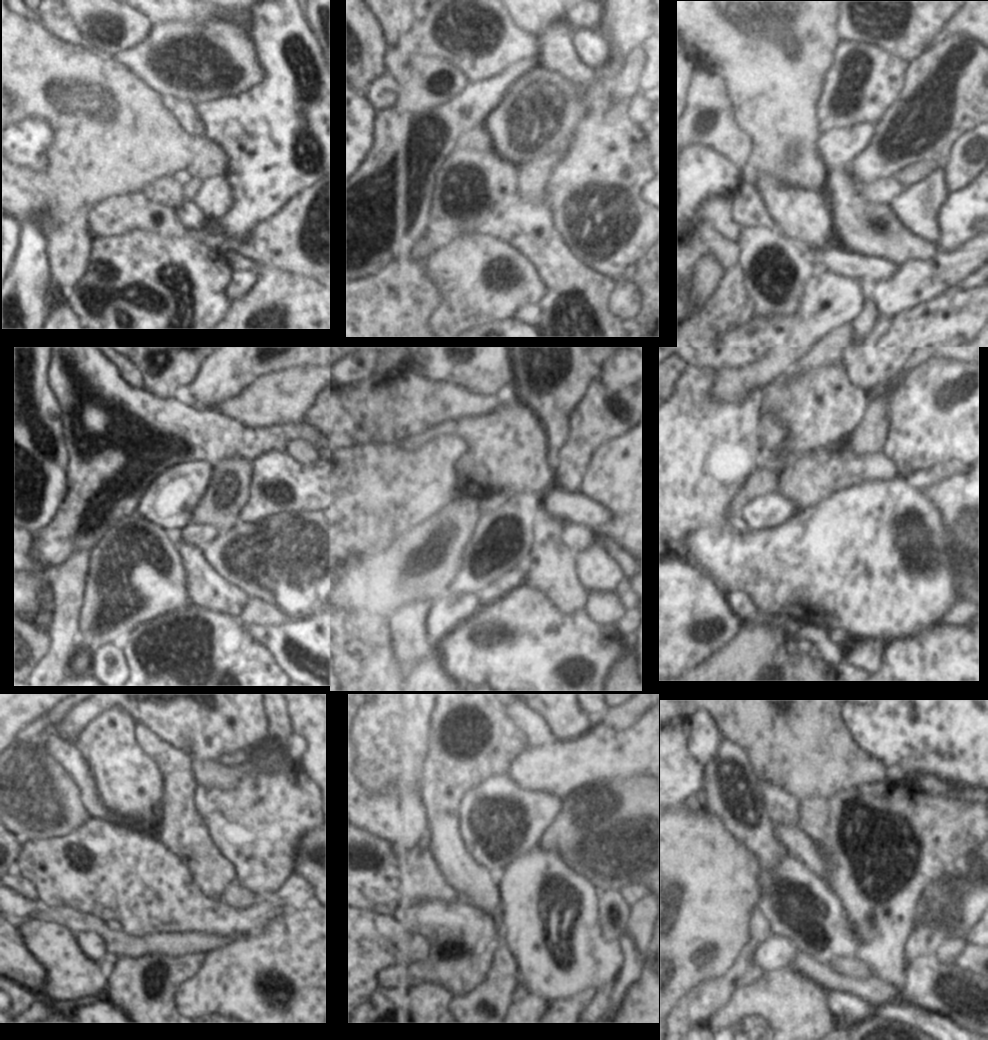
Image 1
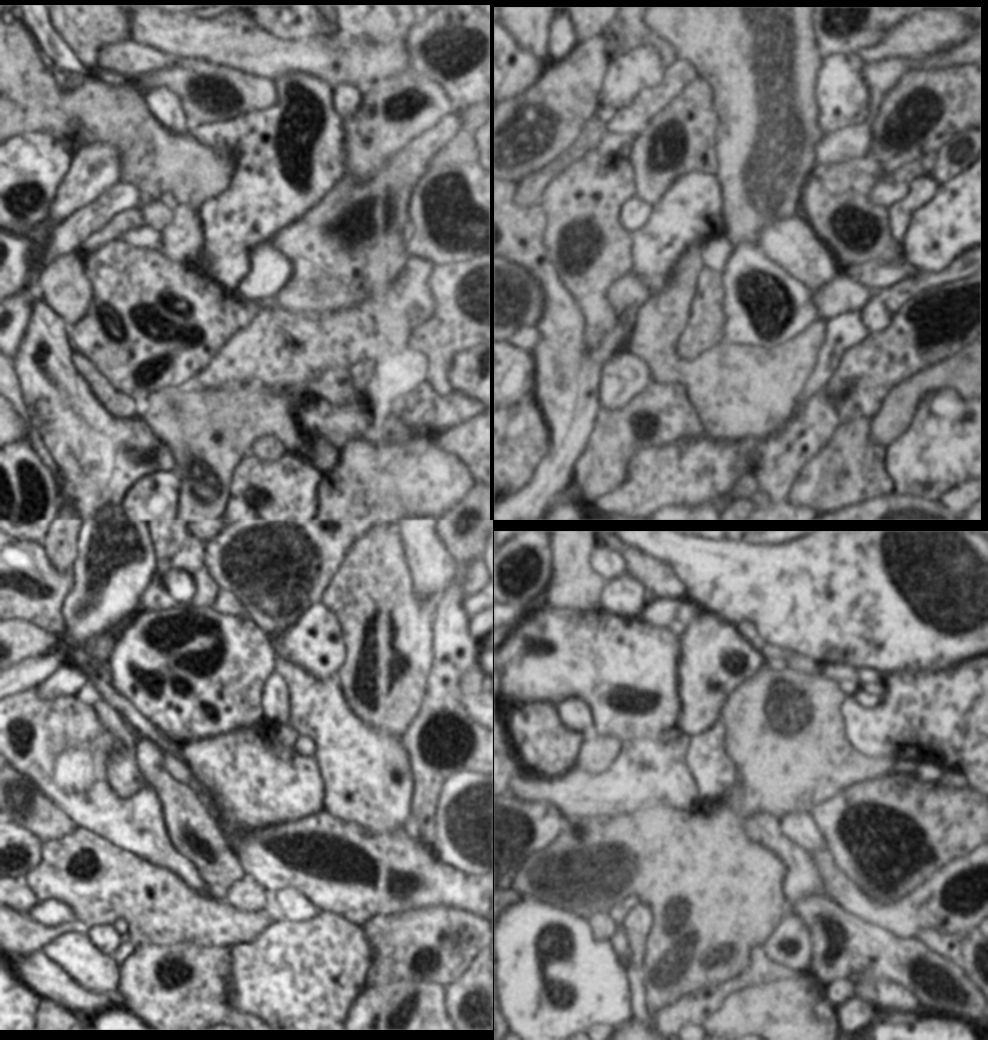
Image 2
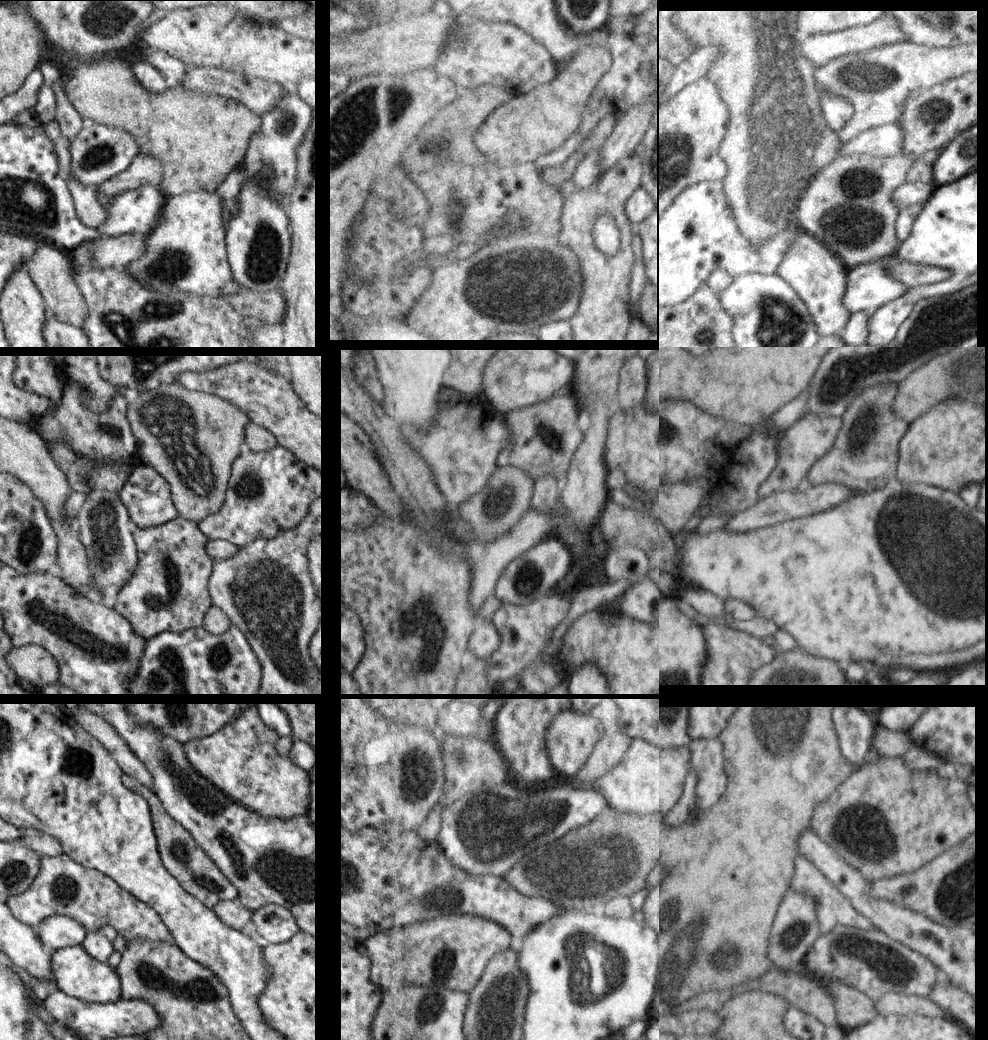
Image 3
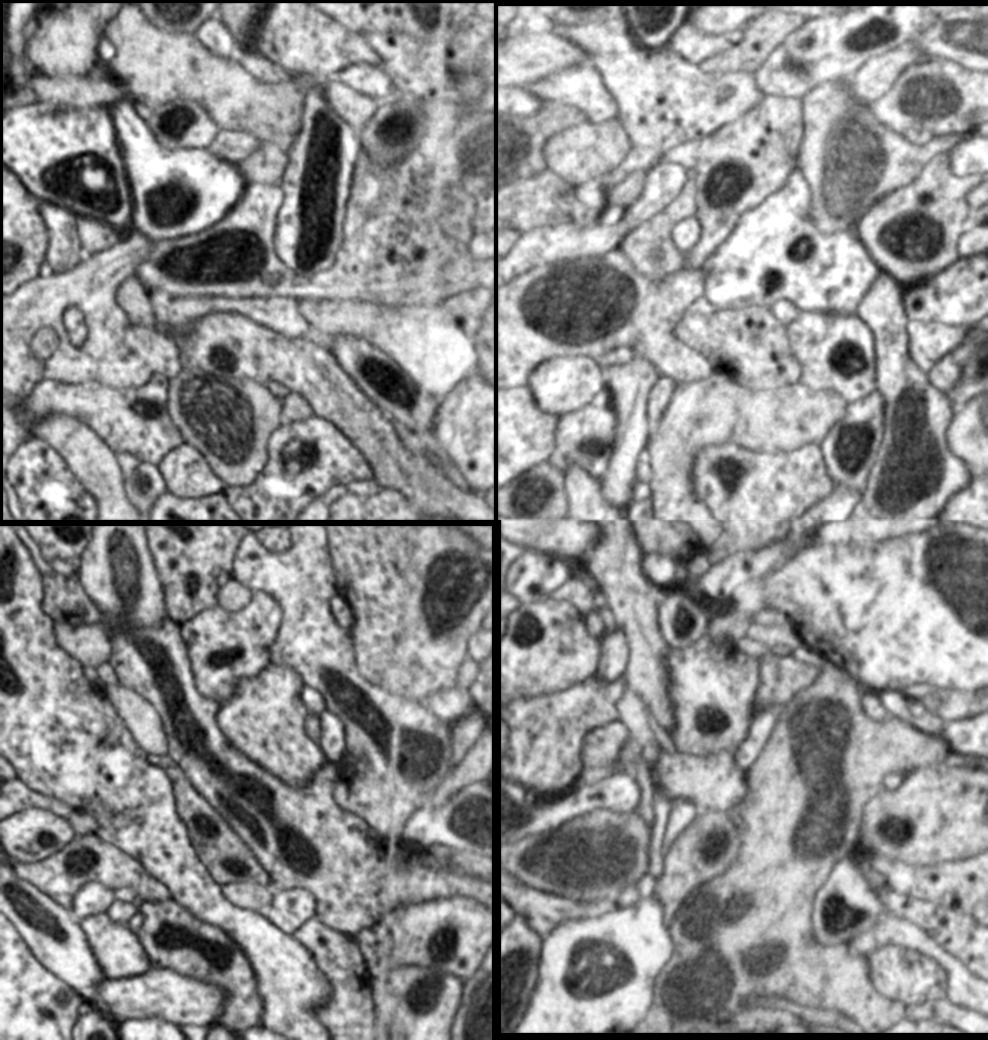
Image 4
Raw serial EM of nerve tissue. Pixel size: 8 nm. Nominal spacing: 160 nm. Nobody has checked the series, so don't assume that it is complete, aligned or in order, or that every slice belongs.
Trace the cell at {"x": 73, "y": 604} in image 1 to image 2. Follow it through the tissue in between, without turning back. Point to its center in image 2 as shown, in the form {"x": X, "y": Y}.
{"x": 60, "y": 543}

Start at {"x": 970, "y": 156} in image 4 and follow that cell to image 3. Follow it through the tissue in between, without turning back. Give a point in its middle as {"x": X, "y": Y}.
{"x": 889, "y": 140}

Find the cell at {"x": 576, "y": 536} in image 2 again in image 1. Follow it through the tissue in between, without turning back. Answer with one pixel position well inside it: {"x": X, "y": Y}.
{"x": 555, "y": 570}

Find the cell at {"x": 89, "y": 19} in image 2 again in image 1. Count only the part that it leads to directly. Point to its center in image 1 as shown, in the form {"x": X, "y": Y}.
{"x": 55, "y": 19}

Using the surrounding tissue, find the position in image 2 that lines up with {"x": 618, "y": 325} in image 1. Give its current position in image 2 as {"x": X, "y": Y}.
{"x": 595, "y": 342}

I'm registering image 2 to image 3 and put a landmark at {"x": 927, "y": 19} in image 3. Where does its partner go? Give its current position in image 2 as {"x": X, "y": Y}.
{"x": 931, "y": 16}

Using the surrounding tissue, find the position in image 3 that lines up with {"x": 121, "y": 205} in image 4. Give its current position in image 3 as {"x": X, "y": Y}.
{"x": 58, "y": 224}

